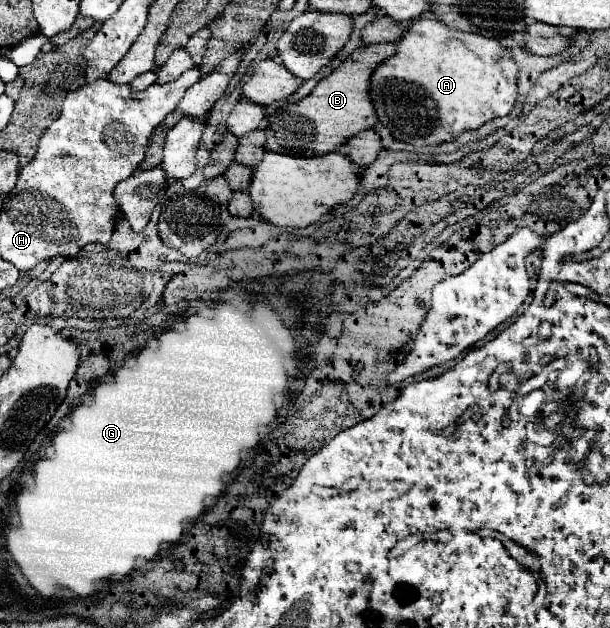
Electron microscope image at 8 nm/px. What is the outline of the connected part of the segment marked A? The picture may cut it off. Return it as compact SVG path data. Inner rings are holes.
M421 17L415 19L415 23L405 31L403 39L397 43L397 53L393 59L375 69L371 77L371 101L379 121L395 139L407 141L415 147L433 147L455 141L463 131L475 131L491 119L509 115L519 95L517 79L519 67L513 61L511 51L505 49L497 39L455 31L439 19Z

